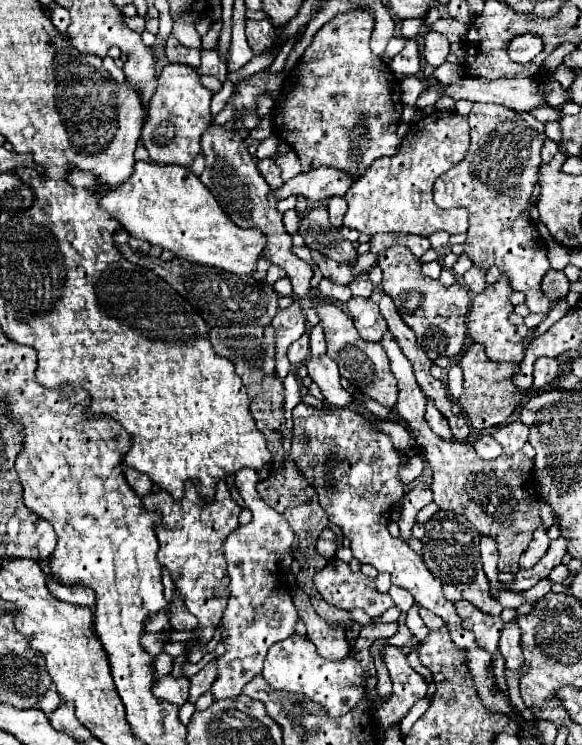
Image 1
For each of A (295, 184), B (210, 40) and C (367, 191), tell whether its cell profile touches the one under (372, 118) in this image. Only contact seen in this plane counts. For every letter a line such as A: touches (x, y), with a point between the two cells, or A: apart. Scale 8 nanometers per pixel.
A: touches (330, 166)
B: apart
C: touches (379, 158)

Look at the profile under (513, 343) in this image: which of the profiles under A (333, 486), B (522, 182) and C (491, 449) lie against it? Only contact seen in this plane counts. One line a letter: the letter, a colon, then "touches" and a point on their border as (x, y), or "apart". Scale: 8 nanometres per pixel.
A: apart
B: touches (509, 280)
C: apart

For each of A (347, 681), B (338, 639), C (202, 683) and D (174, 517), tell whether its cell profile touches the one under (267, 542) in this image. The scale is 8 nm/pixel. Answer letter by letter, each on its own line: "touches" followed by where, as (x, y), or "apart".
A: touches (272, 645)
B: touches (294, 605)
C: touches (214, 675)
D: touches (226, 572)

